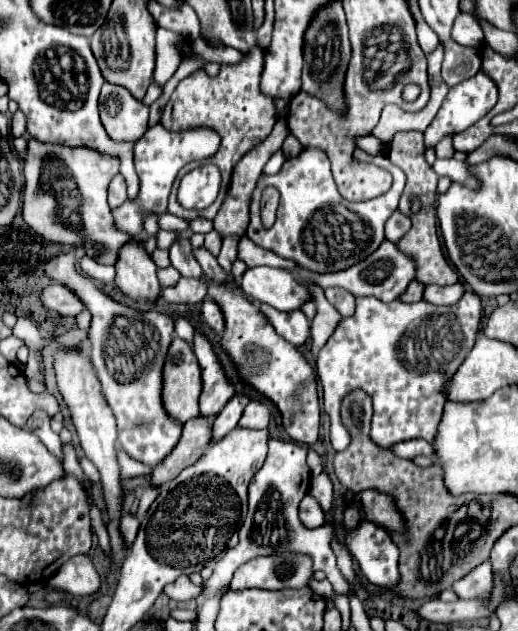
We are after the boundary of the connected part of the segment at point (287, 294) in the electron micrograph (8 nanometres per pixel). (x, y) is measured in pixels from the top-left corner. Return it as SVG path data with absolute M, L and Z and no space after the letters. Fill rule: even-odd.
M250 268L246 270L240 286L256 302L264 302L280 312L298 310L306 300L312 300L306 284L298 282L296 276L284 268Z

